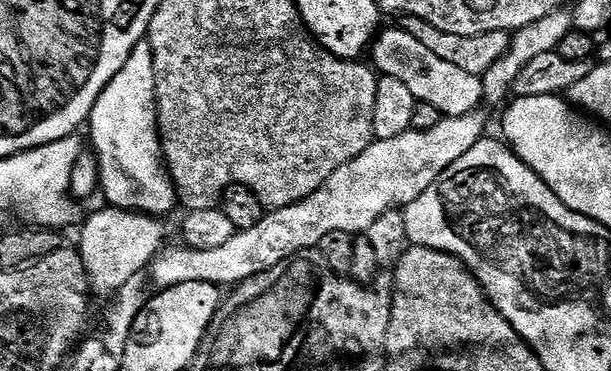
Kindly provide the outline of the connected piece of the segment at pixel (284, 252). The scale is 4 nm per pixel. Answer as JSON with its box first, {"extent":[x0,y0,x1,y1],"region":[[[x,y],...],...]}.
{"extent":[149,111,487,290],"region":[[[476,111],[460,117],[443,117],[437,123],[437,127],[408,131],[384,141],[374,140],[369,148],[361,151],[361,155],[357,155],[357,159],[353,159],[348,165],[337,167],[337,171],[333,171],[333,175],[329,175],[329,179],[325,179],[325,183],[303,201],[268,212],[261,219],[261,223],[257,223],[257,227],[236,231],[229,239],[229,243],[213,247],[213,251],[197,251],[186,247],[164,248],[151,262],[149,274],[151,273],[152,279],[159,284],[160,290],[181,283],[209,283],[220,287],[234,287],[253,275],[269,271],[269,267],[277,267],[277,263],[285,259],[302,254],[304,251],[314,250],[319,241],[331,231],[343,231],[352,235],[362,234],[371,228],[378,217],[385,215],[385,211],[414,203],[421,194],[429,191],[429,187],[446,169],[453,167],[453,163],[457,163],[457,159],[465,155],[465,151],[469,151],[484,140],[486,133],[483,132],[487,129],[487,121],[481,114],[482,112]]]}

